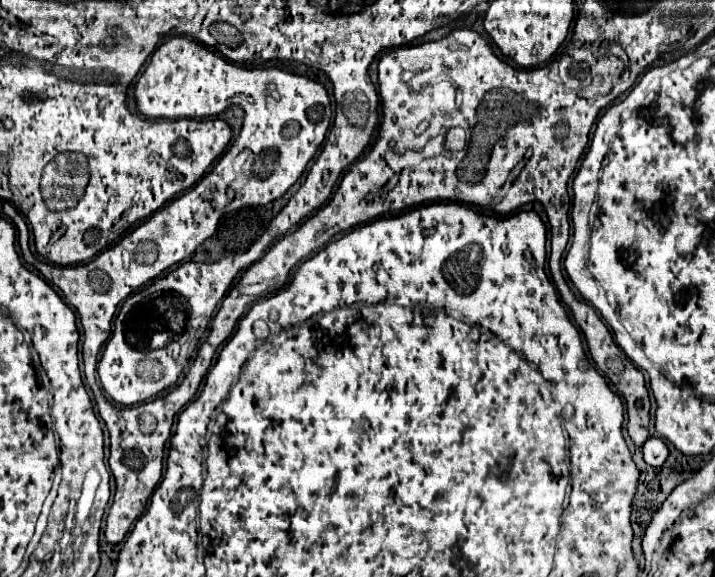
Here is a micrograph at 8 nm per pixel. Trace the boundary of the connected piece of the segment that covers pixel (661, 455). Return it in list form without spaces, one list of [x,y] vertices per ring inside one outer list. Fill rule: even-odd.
[[[649,438],[641,450],[643,450],[643,458],[649,466],[661,466],[669,454],[667,446],[659,438]]]

